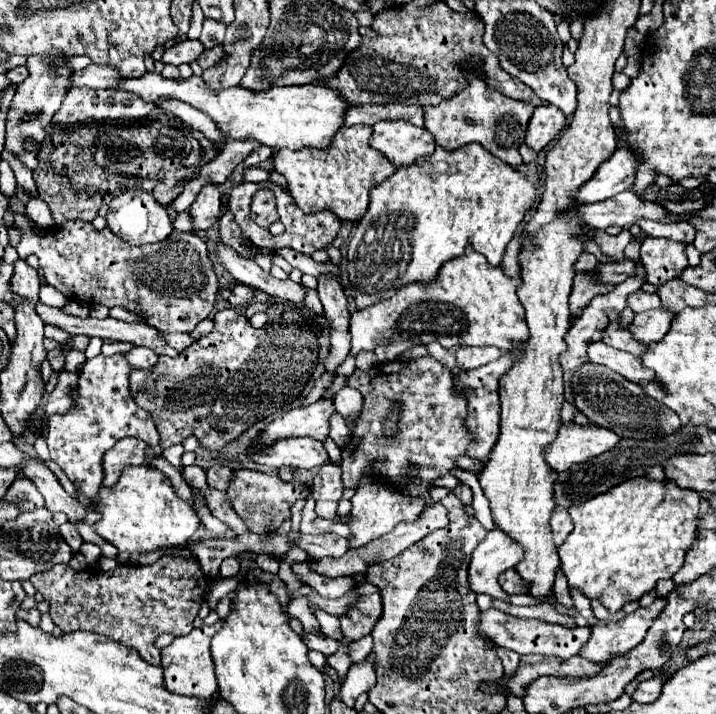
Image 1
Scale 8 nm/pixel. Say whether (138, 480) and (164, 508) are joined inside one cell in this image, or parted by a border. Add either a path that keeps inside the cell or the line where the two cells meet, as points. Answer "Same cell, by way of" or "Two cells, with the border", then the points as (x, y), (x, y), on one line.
Same cell, by way of (155, 501)

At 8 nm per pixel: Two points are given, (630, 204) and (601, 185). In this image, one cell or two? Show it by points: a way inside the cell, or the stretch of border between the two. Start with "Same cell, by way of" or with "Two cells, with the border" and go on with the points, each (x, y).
Two cells, with the border (579, 204), (606, 201), (606, 199), (611, 199), (612, 197), (615, 197), (616, 195), (623, 193), (624, 191), (632, 190)

